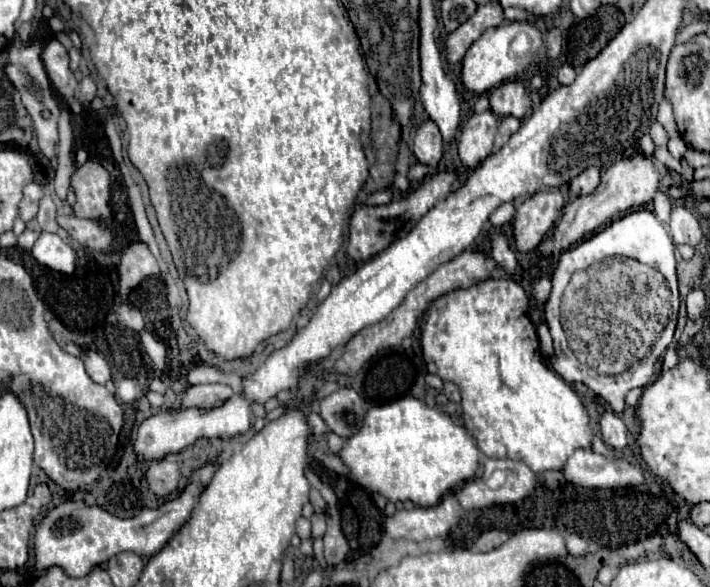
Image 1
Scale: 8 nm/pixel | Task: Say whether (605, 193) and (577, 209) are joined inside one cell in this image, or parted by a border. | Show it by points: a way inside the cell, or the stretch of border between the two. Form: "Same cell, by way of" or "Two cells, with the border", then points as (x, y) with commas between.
Same cell, by way of (591, 205)

